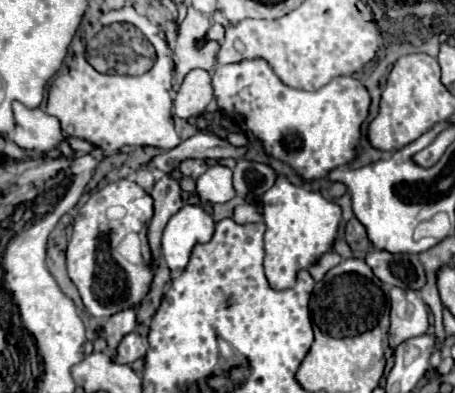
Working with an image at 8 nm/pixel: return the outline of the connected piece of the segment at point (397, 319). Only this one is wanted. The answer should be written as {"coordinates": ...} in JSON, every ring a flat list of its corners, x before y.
{"coordinates":[[392,288,390,300,390,340,396,346,428,330,428,308,418,292]]}

